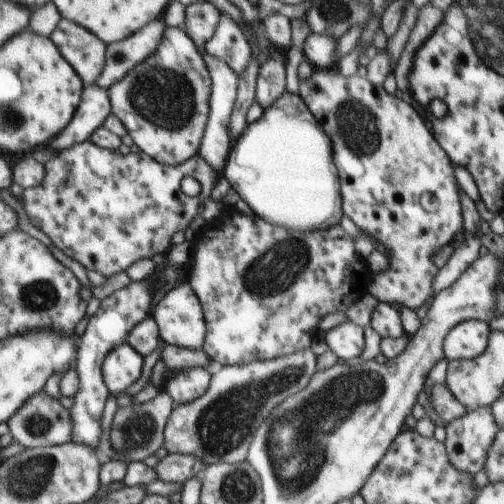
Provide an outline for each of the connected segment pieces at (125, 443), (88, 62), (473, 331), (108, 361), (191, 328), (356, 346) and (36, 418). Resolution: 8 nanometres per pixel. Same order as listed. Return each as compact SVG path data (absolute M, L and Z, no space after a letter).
M160 391L152 400L144 404L135 405L132 402L131 405L116 411L110 438L112 446L117 451L124 453L123 461L127 462L126 458L143 461L163 446L163 432L174 406L172 397L168 393Z
M62 17L49 36L75 68L84 86L97 82L105 65L107 44L83 26Z
M480 318L462 321L444 339L445 358L470 360L480 356L486 350L490 333L489 323Z
M127 342L114 347L103 360L102 374L111 394L124 393L140 374L144 357Z
M187 281L169 290L156 304L152 316L158 325L160 340L167 345L204 351L206 321L203 308Z
M346 321L340 326L327 330L324 336L328 348L338 358L343 358L346 361L355 356L360 356L364 350L363 328L352 321Z
M44 389L26 399L26 402L7 420L9 433L13 436L16 442L23 444L26 449L34 447L53 447L64 443L70 443L73 440L73 422L71 412L66 409L60 401L52 396L49 396Z

